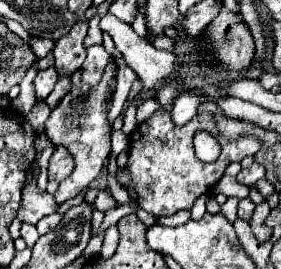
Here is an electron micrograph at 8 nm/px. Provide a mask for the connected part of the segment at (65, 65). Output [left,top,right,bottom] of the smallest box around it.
[54,21,88,77]

